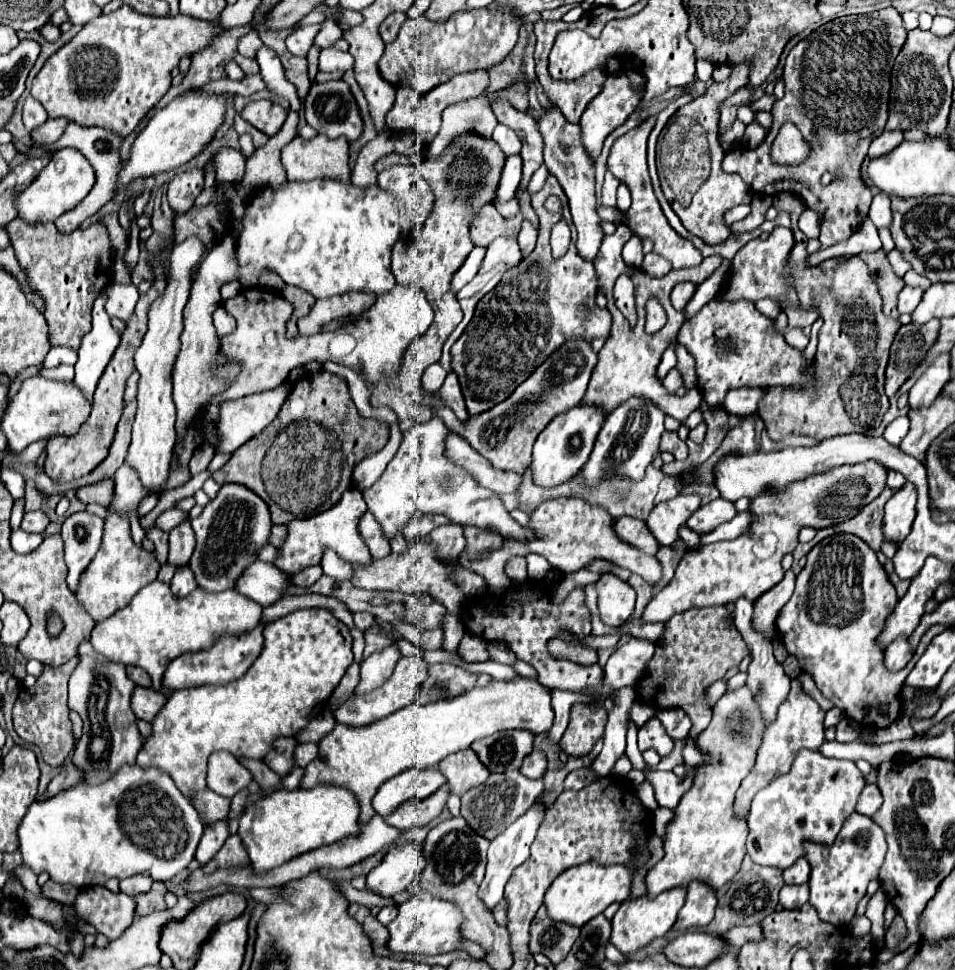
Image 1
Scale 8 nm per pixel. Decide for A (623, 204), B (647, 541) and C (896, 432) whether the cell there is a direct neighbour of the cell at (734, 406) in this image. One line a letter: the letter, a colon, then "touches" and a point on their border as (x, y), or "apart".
A: apart
B: apart
C: apart

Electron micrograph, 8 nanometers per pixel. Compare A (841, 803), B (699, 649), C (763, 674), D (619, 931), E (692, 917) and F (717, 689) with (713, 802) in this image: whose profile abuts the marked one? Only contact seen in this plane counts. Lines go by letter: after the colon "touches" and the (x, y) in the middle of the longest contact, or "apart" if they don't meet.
A: touches (746, 835)
B: touches (707, 724)
C: touches (757, 703)
D: touches (665, 890)
E: touches (704, 882)
F: touches (719, 698)

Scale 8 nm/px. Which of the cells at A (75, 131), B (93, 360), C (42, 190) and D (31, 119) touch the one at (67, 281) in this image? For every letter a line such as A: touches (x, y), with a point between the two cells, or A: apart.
A: touches (62, 232)
B: touches (91, 318)
C: touches (33, 222)
D: apart

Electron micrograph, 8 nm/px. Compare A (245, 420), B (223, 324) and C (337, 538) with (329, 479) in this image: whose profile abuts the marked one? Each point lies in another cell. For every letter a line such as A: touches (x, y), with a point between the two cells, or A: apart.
A: touches (269, 424)
B: apart
C: touches (315, 514)

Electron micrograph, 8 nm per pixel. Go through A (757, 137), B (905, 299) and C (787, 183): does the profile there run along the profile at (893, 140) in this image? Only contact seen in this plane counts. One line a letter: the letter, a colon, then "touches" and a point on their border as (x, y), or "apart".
A: apart
B: apart
C: touches (872, 140)

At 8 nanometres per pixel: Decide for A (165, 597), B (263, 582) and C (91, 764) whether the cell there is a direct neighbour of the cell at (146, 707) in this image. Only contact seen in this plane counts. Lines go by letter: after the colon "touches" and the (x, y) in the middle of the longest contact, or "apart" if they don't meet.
A: touches (159, 692)
B: apart
C: touches (130, 703)

